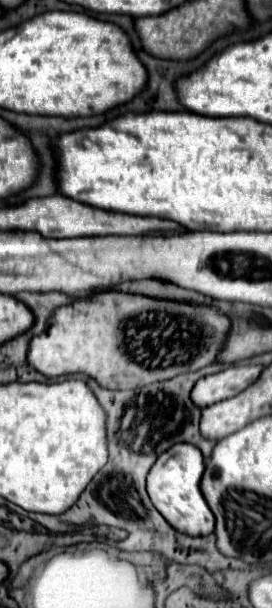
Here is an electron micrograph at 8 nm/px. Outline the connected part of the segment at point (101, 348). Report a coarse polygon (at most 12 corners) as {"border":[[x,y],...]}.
{"border":[[106,291],[56,309],[28,363],[136,389],[218,361],[214,305]]}

